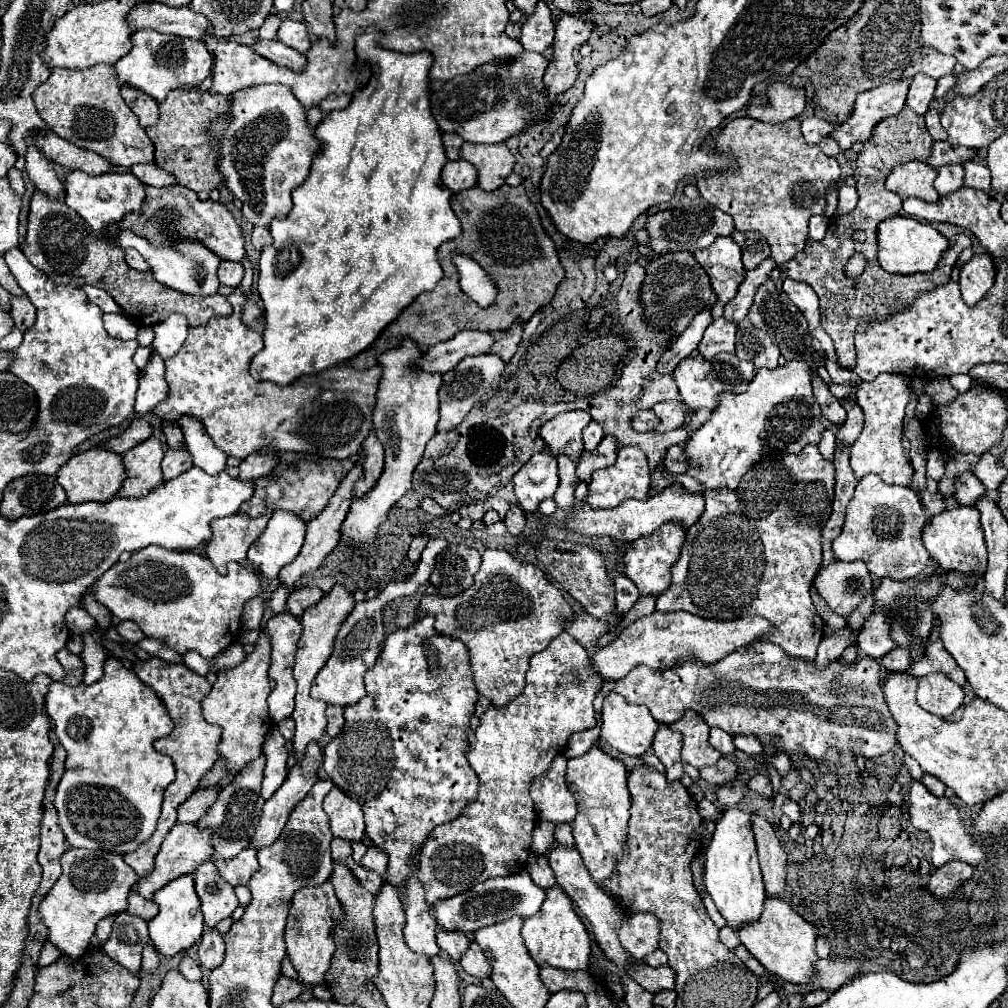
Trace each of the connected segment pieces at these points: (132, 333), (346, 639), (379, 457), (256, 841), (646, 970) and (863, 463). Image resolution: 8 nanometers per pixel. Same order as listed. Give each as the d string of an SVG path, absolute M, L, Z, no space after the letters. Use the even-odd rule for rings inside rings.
M103 314L103 324L109 336L119 340L135 340L137 326L123 314Z
M433 538L427 542L427 548L423 550L421 554L421 560L417 564L417 570L415 574L399 584L399 582L389 582L385 586L385 590L371 598L371 600L365 600L365 602L359 602L353 612L349 614L349 618L343 622L337 638L335 638L335 646L333 646L333 654L331 658L327 660L327 664L319 670L319 674L315 676L313 684L311 684L311 696L317 698L317 700L323 700L327 704L337 704L337 706L347 706L347 704L355 704L359 702L363 696L365 696L365 684L363 684L363 676L367 672L369 666L375 664L379 652L381 652L381 646L383 646L383 640L385 640L385 628L383 628L383 618L381 618L381 610L387 602L399 598L399 596L413 596L419 586L423 586L427 580L429 580L429 574L433 572L433 566L435 566L435 556L447 546L445 540L441 538Z
M373 432L363 442L363 454L365 454L363 476L355 484L355 496L369 492L373 488L373 484L377 484L377 478L383 470L383 446Z
M311 742L311 744L307 746L307 750L305 750L305 758L303 758L301 762L297 762L297 764L289 770L285 784L265 802L259 828L257 828L255 836L253 836L253 846L255 846L255 848L273 844L273 842L277 840L277 836L281 834L281 830L283 830L283 826L285 826L285 822L287 822L287 818L289 818L289 814L291 814L291 810L293 810L293 806L295 806L297 802L301 802L301 800L307 796L307 792L311 790L311 786L317 782L317 770L319 770L321 762L323 762L321 744L319 744L319 742Z
M637 960L635 968L629 970L629 976L639 982L645 990L651 994L657 994L659 990L675 990L675 974L671 966L647 966L645 962Z
M879 374L875 380L861 382L857 386L857 404L865 412L865 428L851 446L851 468L857 480L873 472L881 476L885 484L911 486L913 468L901 448L903 416L905 416L907 402L909 402L909 378L905 376Z

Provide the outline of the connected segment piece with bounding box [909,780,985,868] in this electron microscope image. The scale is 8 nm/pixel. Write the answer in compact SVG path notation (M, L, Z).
M911 780L911 788L909 788L909 820L915 828L927 832L931 836L933 842L933 852L931 852L931 864L935 868L943 866L945 862L951 860L961 860L967 862L971 866L979 866L985 862L985 854L983 854L983 846L981 842L965 828L957 806L949 800L949 798L937 798L933 794L927 792L927 788L917 782Z

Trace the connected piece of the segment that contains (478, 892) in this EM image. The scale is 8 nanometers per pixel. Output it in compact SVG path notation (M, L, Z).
M519 870L519 872L507 874L507 876L497 876L497 878L489 878L485 882L479 882L477 886L469 888L463 894L437 902L433 910L435 910L435 920L445 930L461 930L465 934L471 934L483 926L505 922L511 916L531 918L533 914L537 914L543 900L545 900L545 890L531 880L527 870Z

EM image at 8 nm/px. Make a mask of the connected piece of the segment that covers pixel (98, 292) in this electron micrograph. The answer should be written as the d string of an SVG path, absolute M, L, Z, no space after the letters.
M81 286L83 288L83 292L87 294L87 298L93 302L93 304L97 304L103 312L121 312L121 308L113 302L113 298L105 292L105 290L101 290L101 288L97 288L97 286Z

